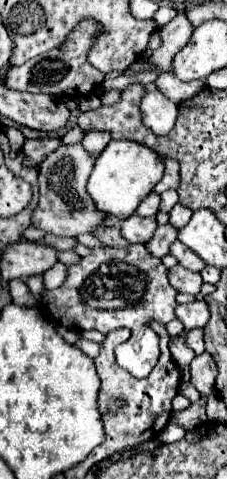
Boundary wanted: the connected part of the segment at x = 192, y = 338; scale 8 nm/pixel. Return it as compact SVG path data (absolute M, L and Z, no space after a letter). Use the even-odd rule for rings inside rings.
M193 328L187 332L185 336L185 344L193 350L193 352L203 352L203 344L205 344L205 332L203 328Z

